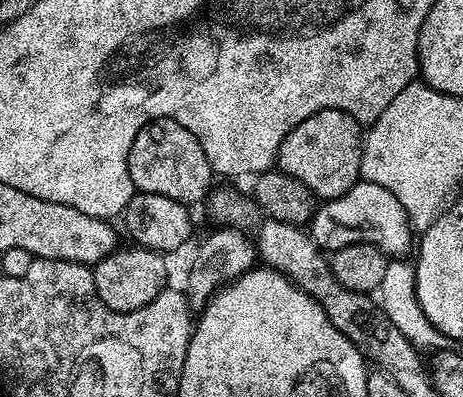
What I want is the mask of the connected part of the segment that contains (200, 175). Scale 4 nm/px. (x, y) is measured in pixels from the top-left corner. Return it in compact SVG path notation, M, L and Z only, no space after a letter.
M153 119L146 127L139 129L131 145L129 172L137 191L159 193L159 197L171 197L186 205L194 205L193 203L199 202L201 198L202 202L210 194L214 186L213 179L215 180L214 169L207 161L207 153L203 153L203 145L199 145L199 141L179 119Z

